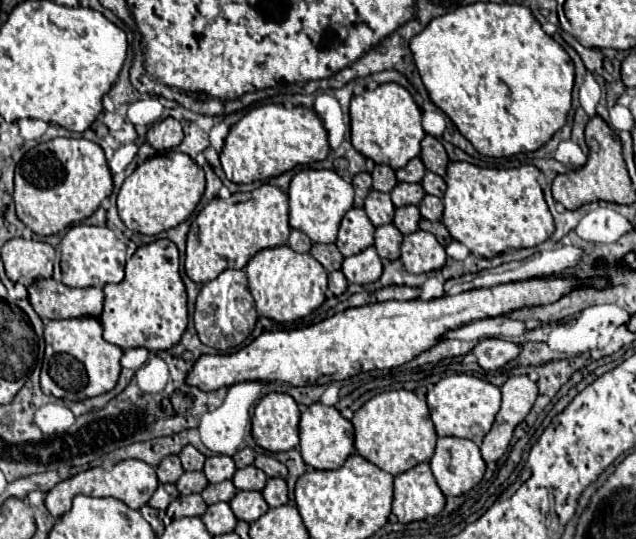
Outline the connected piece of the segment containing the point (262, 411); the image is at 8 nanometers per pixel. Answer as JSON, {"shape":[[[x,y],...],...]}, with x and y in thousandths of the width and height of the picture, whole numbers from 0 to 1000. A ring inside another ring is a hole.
{"shape":[[[423,729],[398,759],[398,811],[417,837],[454,837],[470,826],[470,755],[451,729]]]}

